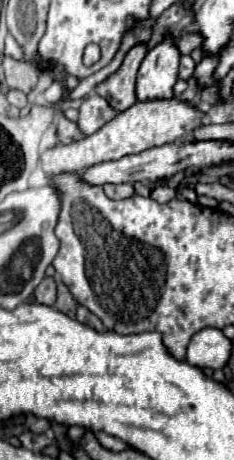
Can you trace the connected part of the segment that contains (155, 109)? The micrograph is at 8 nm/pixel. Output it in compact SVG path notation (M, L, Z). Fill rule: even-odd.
M171 97L169 101L137 101L129 109L121 111L107 125L103 125L99 131L95 131L93 135L81 141L75 141L71 145L57 145L53 149L47 149L41 155L41 163L43 163L47 177L57 175L57 173L67 173L67 171L77 173L97 163L121 159L131 153L141 153L149 147L179 141L181 137L185 137L187 133L203 125L203 115L205 113L201 111L199 105L183 101L179 97Z

